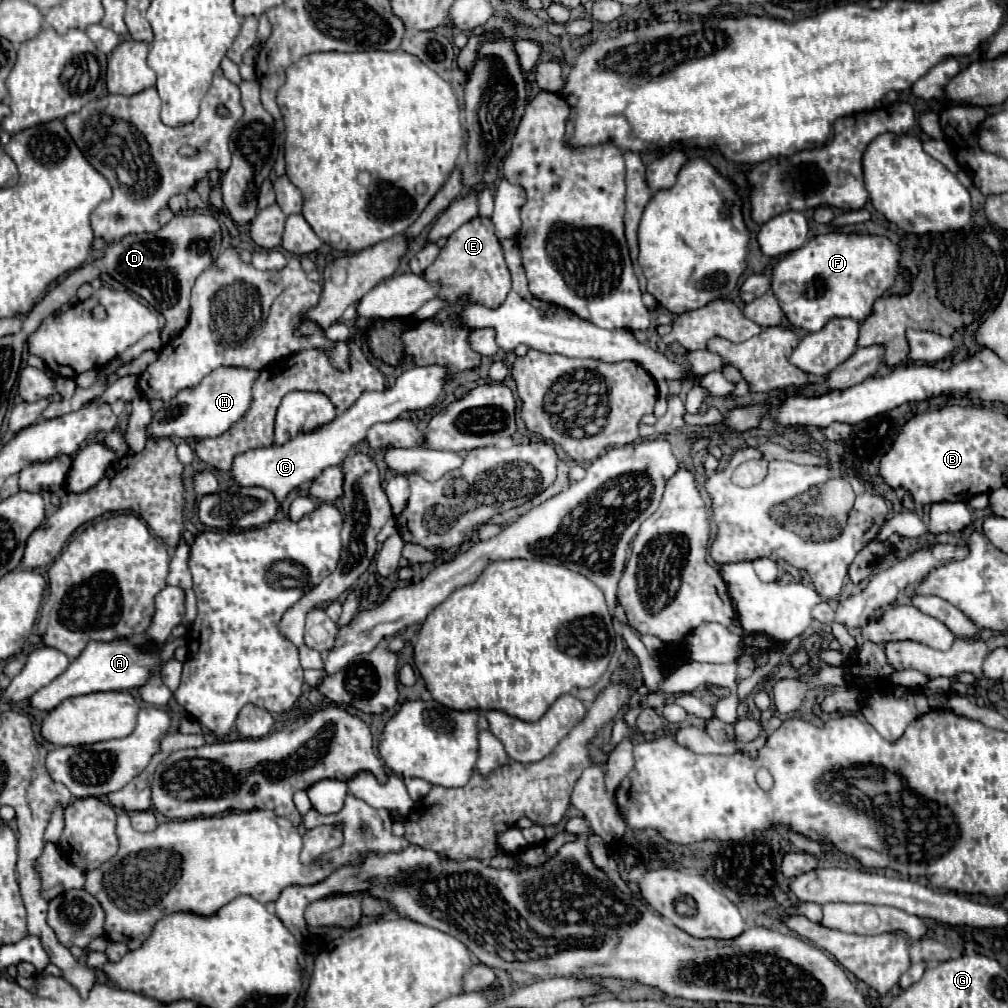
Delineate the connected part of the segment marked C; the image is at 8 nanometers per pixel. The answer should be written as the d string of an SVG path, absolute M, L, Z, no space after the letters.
M413 366L397 376L395 384L381 392L365 392L349 410L345 410L339 418L325 424L323 428L299 434L283 446L255 448L245 454L239 454L233 460L233 480L241 486L263 486L271 490L277 502L285 502L287 494L305 482L313 482L325 468L341 466L345 458L355 450L355 446L365 440L367 430L377 422L393 422L403 412L415 412L431 406L443 392L445 386L453 382L447 366Z

